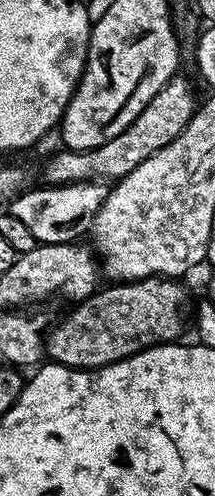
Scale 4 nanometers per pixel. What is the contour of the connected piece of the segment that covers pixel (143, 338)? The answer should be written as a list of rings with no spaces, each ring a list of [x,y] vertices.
[[[156,276],[154,278],[140,278],[138,282],[115,282],[114,284],[104,285],[102,288],[96,290],[93,296],[89,296],[84,302],[78,303],[55,327],[50,327],[49,333],[45,338],[45,354],[54,365],[68,366],[71,370],[100,370],[103,366],[108,366],[114,362],[125,360],[134,354],[140,354],[143,350],[148,350],[154,346],[165,346],[168,342],[179,342],[183,334],[183,309],[187,306],[187,290],[182,286],[182,281],[174,278],[164,278]]]

